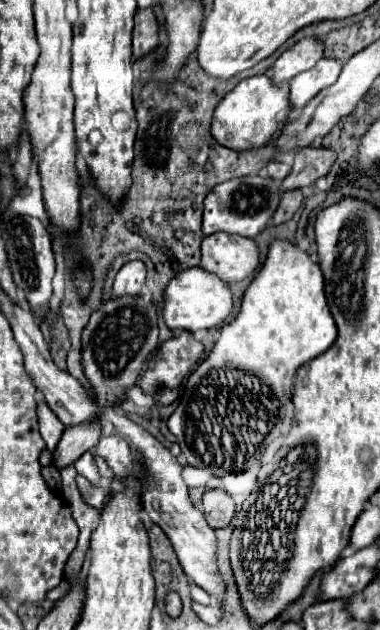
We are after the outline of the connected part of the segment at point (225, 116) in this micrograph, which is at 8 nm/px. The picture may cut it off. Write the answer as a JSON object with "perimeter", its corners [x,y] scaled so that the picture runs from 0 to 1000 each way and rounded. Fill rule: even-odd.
{"perimeter":[[[700,117],[637,127],[611,146],[600,146],[563,175],[558,216],[574,229],[611,238],[658,238],[700,232],[716,216],[753,197],[768,178],[763,140],[711,130]]]}

